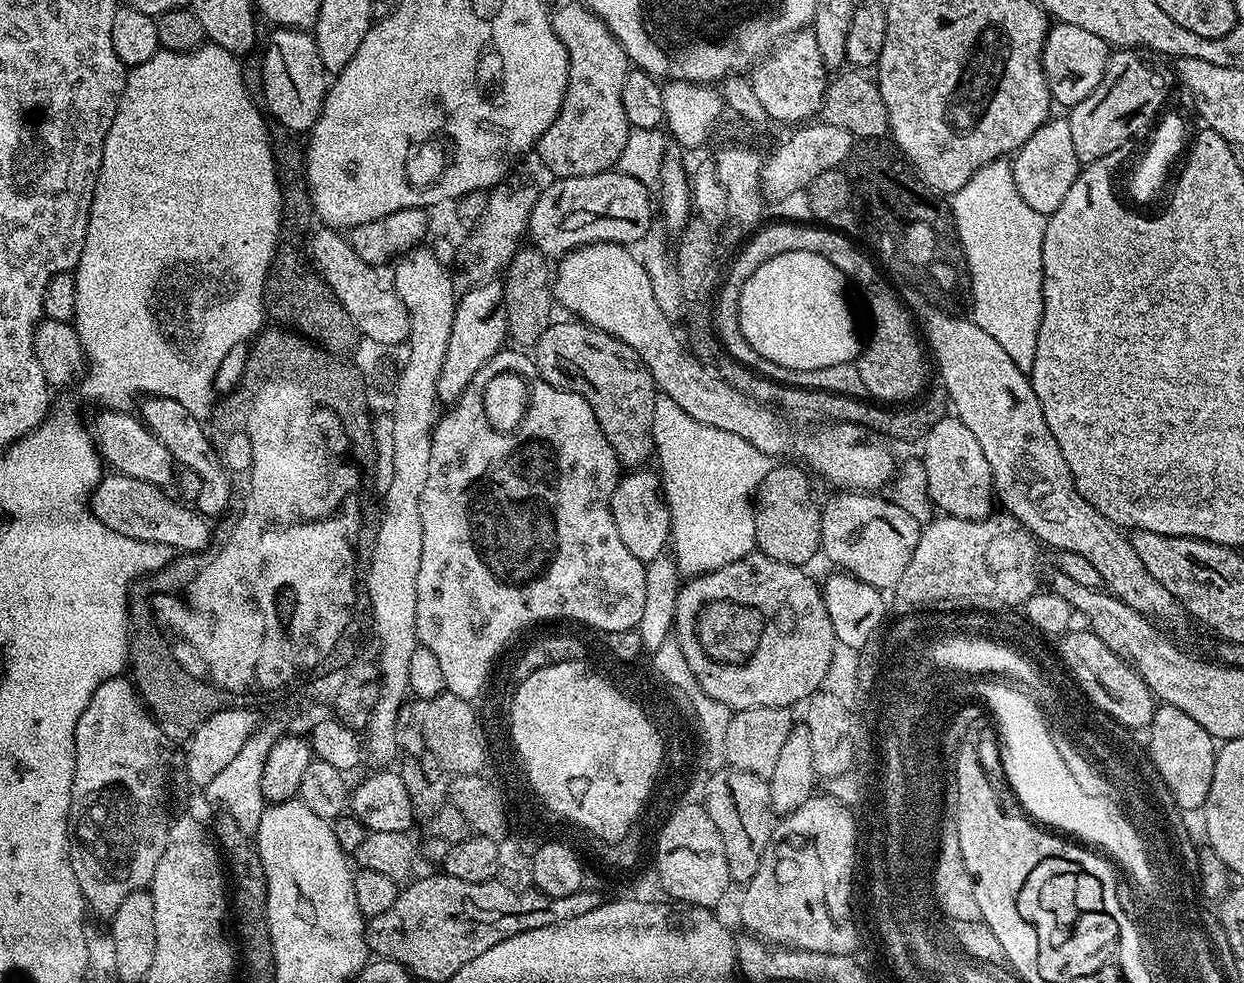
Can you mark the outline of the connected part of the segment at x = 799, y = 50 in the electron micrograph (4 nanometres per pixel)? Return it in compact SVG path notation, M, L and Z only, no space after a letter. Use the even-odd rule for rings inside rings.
M801 30L792 33L779 46L773 47L751 69L750 79L768 116L773 121L781 120L784 124L796 126L811 121L819 113L829 86L830 69L822 60L814 34L810 30Z

